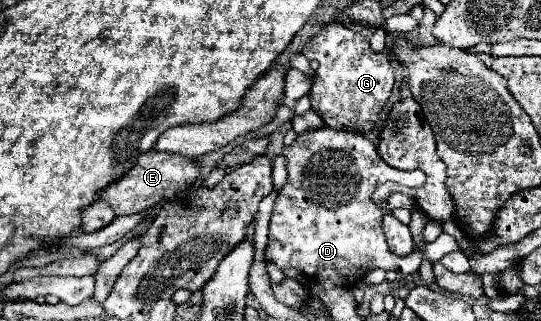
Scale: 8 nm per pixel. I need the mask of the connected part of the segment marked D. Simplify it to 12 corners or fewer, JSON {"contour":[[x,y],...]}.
{"contour":[[361,133],[283,147],[265,259],[353,287],[459,249],[441,233],[405,257],[371,195],[425,183]]}

